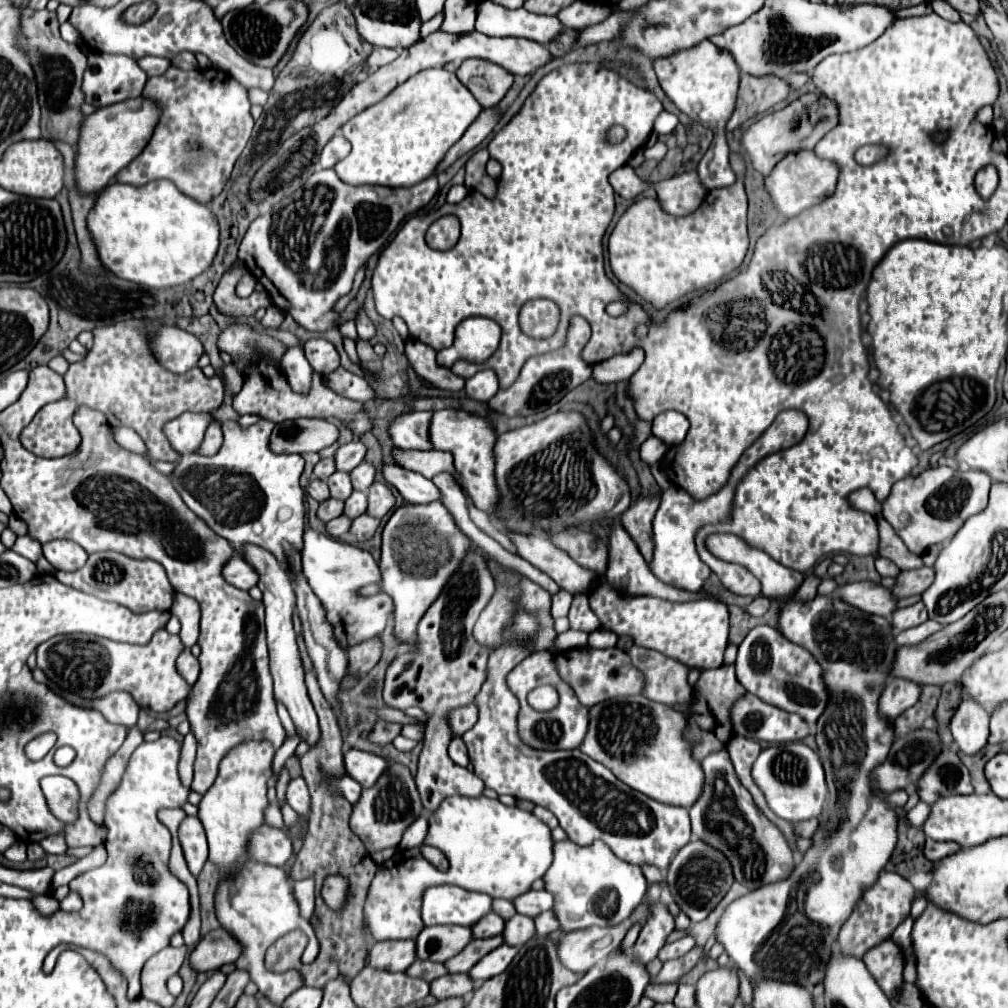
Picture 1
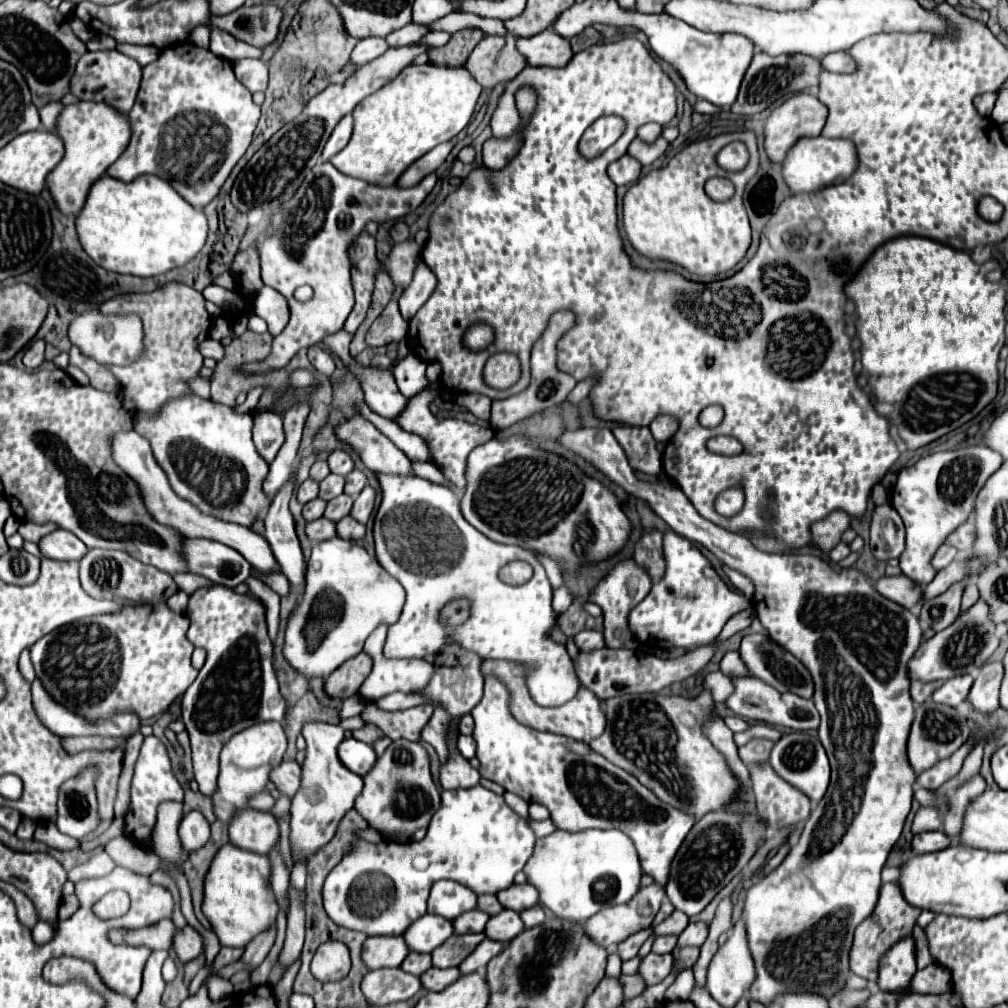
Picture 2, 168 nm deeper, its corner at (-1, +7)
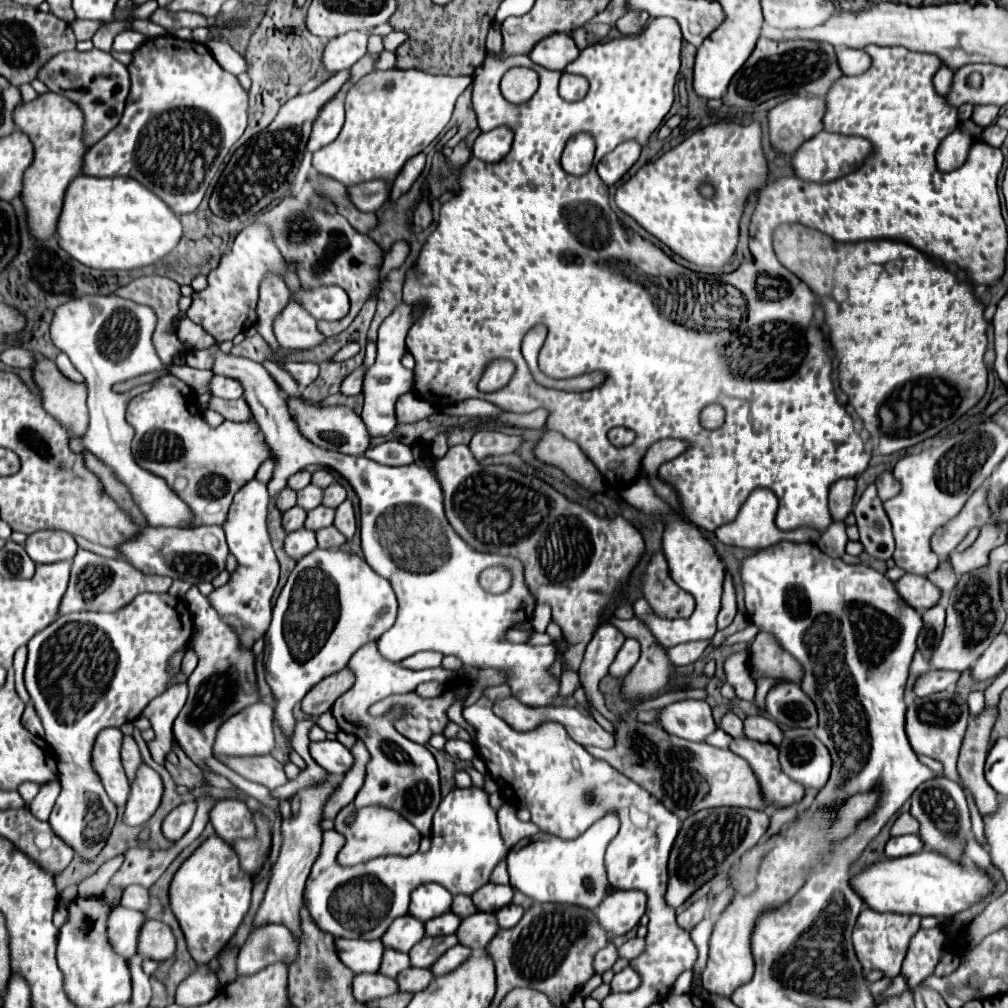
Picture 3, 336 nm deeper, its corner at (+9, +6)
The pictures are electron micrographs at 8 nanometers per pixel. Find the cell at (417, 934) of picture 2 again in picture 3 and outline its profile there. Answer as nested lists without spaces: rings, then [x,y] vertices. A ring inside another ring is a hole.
[[[406,914],[390,924],[386,934],[382,936],[382,944],[398,952],[410,952],[410,948],[422,938],[424,938],[424,924]]]

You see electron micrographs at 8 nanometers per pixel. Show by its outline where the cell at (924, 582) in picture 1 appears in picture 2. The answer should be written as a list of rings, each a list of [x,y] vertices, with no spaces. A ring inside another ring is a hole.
[[[944,545],[944,547],[940,547],[940,549],[934,553],[934,557],[932,557],[932,567],[934,567],[936,571],[944,569],[948,563],[952,563],[952,561],[954,561],[954,557],[956,557],[956,555],[958,555],[958,551],[956,551],[954,547]]]

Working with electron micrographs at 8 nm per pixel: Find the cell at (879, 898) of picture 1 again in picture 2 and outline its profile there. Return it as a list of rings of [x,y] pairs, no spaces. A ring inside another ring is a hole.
[[[884,883],[882,889],[880,889],[880,897],[878,897],[878,903],[876,903],[872,915],[868,915],[856,927],[852,949],[850,949],[850,971],[868,979],[870,983],[874,983],[876,975],[878,975],[878,961],[880,961],[882,953],[886,949],[890,949],[898,939],[912,933],[912,927],[916,925],[918,915],[920,915],[920,909],[906,903],[898,883]]]

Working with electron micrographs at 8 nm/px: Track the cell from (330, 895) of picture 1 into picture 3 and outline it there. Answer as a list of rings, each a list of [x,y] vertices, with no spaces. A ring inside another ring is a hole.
[[[456,788],[452,790],[438,806],[438,812],[434,814],[434,826],[432,826],[432,848],[422,854],[416,852],[408,858],[402,856],[380,856],[366,864],[358,864],[352,868],[344,868],[336,862],[336,854],[344,846],[344,838],[336,830],[324,830],[322,832],[322,852],[318,854],[318,860],[314,862],[314,868],[310,870],[310,876],[306,880],[304,898],[306,908],[310,908],[310,916],[314,916],[314,922],[322,928],[322,932],[330,932],[334,938],[382,938],[382,934],[388,930],[394,918],[408,914],[410,894],[416,886],[426,882],[438,882],[452,894],[474,894],[480,886],[488,884],[490,872],[494,866],[508,854],[508,848],[500,836],[498,824],[496,824],[496,812],[488,804],[488,794],[480,788]]]

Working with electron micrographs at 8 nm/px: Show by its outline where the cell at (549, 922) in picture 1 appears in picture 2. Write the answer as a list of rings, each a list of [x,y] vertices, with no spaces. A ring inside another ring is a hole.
[[[532,907],[532,909],[528,909],[528,911],[522,911],[520,917],[522,917],[522,921],[524,921],[524,925],[526,925],[528,929],[544,923],[544,919],[546,919],[542,907]]]

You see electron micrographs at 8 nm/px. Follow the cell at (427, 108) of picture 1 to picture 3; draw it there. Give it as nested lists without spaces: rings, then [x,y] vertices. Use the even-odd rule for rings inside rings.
[[[376,70],[360,78],[346,94],[346,122],[334,142],[314,152],[312,166],[344,186],[368,180],[392,182],[408,158],[426,150],[450,122],[456,98],[470,86],[470,76],[432,76],[422,70]]]

